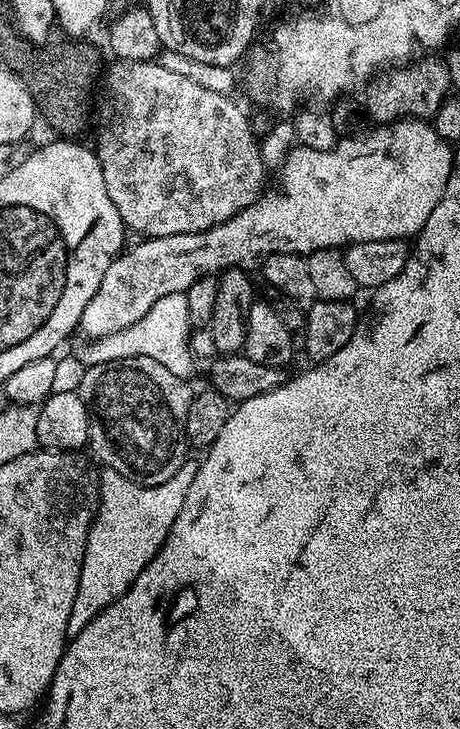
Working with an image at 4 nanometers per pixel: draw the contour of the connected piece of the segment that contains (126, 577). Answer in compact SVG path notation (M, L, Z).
M189 458L174 478L166 478L166 482L158 486L135 484L122 478L122 474L113 468L99 469L98 503L80 563L78 594L70 610L69 633L80 632L97 614L106 610L106 606L127 592L154 554L158 554L166 542L166 534L170 534L170 526L174 526L174 518L178 518L178 510L182 510L182 502L186 502L186 490L190 490L190 482L194 482L194 474L198 474L199 469L199 463Z

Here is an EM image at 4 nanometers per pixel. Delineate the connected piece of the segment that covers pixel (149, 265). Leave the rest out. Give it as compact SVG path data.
M240 212L230 218L226 223L220 223L208 231L195 232L194 234L170 234L169 236L154 236L144 238L139 241L132 249L121 251L115 260L110 262L110 270L102 278L102 286L90 298L86 310L82 310L79 331L85 332L89 341L111 338L117 332L132 328L134 322L138 322L151 310L154 302L163 298L166 294L178 294L187 292L194 282L198 282L204 276L215 275L226 268L243 267L256 262L259 263L264 257L269 256L275 249L266 247L268 236L248 236L248 232L240 232Z

